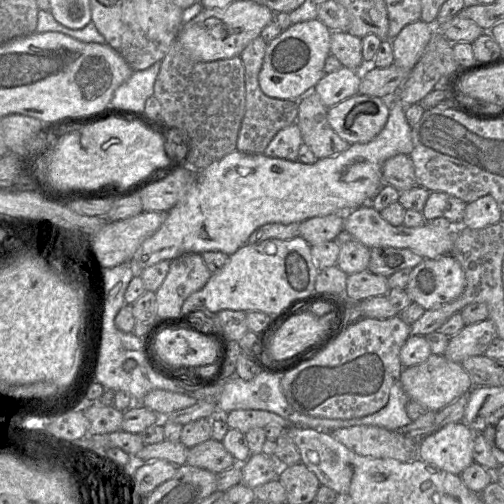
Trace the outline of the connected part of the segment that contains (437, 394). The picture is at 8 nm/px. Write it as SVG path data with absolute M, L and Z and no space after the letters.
M433 353L423 363L403 368L399 382L410 400L430 411L441 410L473 388L473 381L461 363Z

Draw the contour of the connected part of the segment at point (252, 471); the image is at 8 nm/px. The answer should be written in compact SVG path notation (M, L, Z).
M262 453L251 454L250 458L241 464L241 484L254 489L277 479L280 469L281 467L274 459L274 456L268 457Z

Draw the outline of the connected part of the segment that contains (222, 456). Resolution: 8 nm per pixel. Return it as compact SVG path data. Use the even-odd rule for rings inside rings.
M213 438L188 450L186 464L219 474L236 463L223 443Z

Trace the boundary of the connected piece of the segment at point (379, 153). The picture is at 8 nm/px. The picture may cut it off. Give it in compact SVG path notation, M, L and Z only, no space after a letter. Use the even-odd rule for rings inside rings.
M396 95L389 99L390 112L383 130L368 143L355 143L343 152L318 159L313 164L267 157L264 154L246 154L237 150L199 170L197 179L178 203L167 212L160 228L148 237L130 260L135 271L142 271L161 261L172 261L188 253L223 252L234 254L247 243L250 235L269 223L301 223L307 219L334 213L346 213L371 203L385 185L382 167L384 162L398 154L410 155L413 150L412 127L406 119L404 105Z

